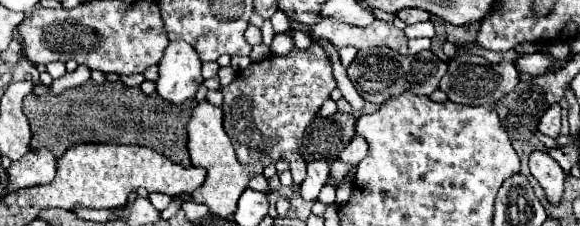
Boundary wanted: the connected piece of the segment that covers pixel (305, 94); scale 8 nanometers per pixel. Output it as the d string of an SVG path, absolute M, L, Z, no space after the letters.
M316 43L304 51L294 49L284 57L270 55L238 73L234 83L222 87L224 131L234 145L238 161L244 165L260 161L266 167L284 159L290 163L292 179L298 179L300 185L306 175L306 163L298 153L304 129L310 125L310 121L314 121L316 111L328 99L328 93L334 87L336 81L328 55Z

